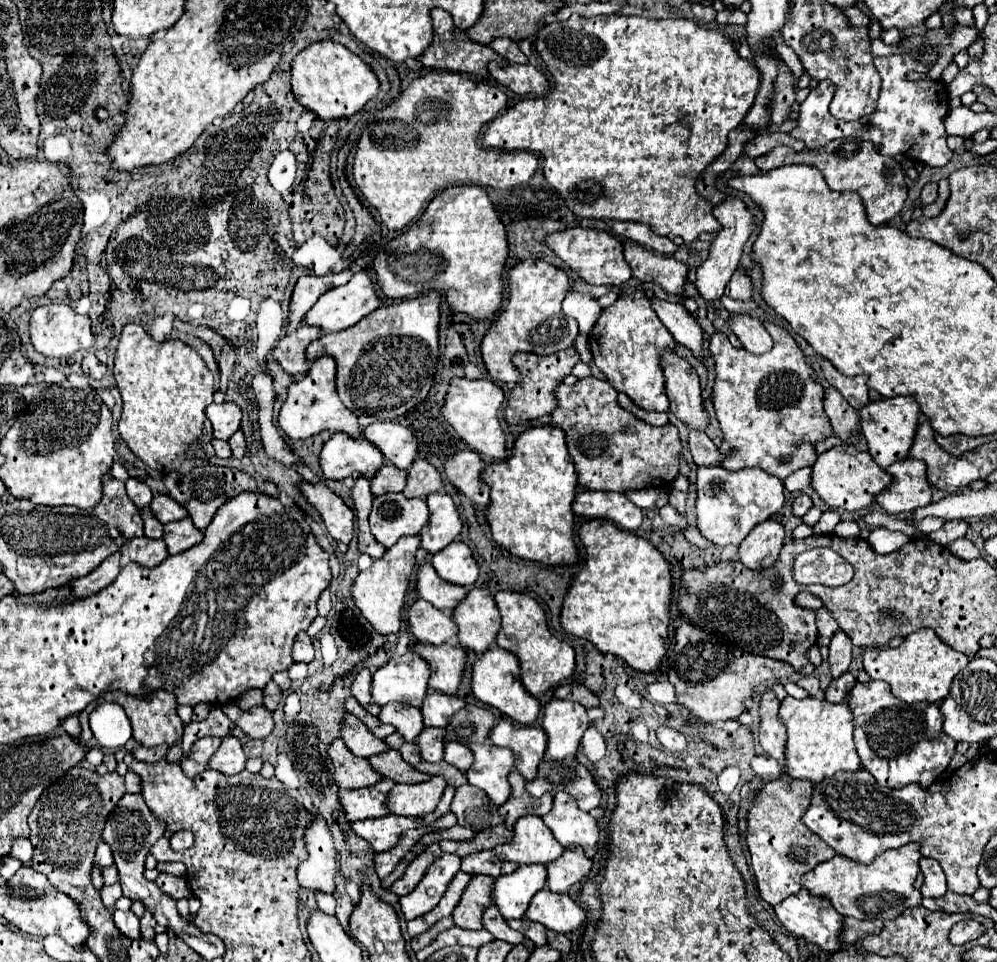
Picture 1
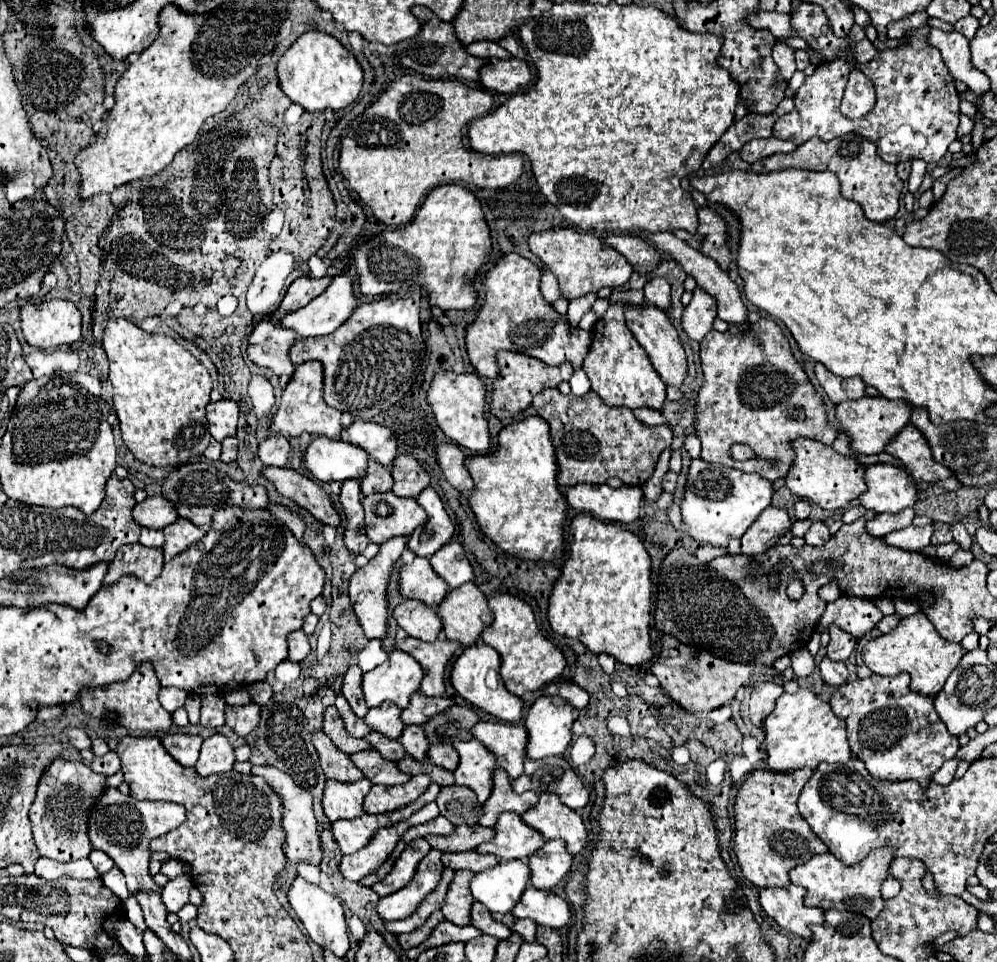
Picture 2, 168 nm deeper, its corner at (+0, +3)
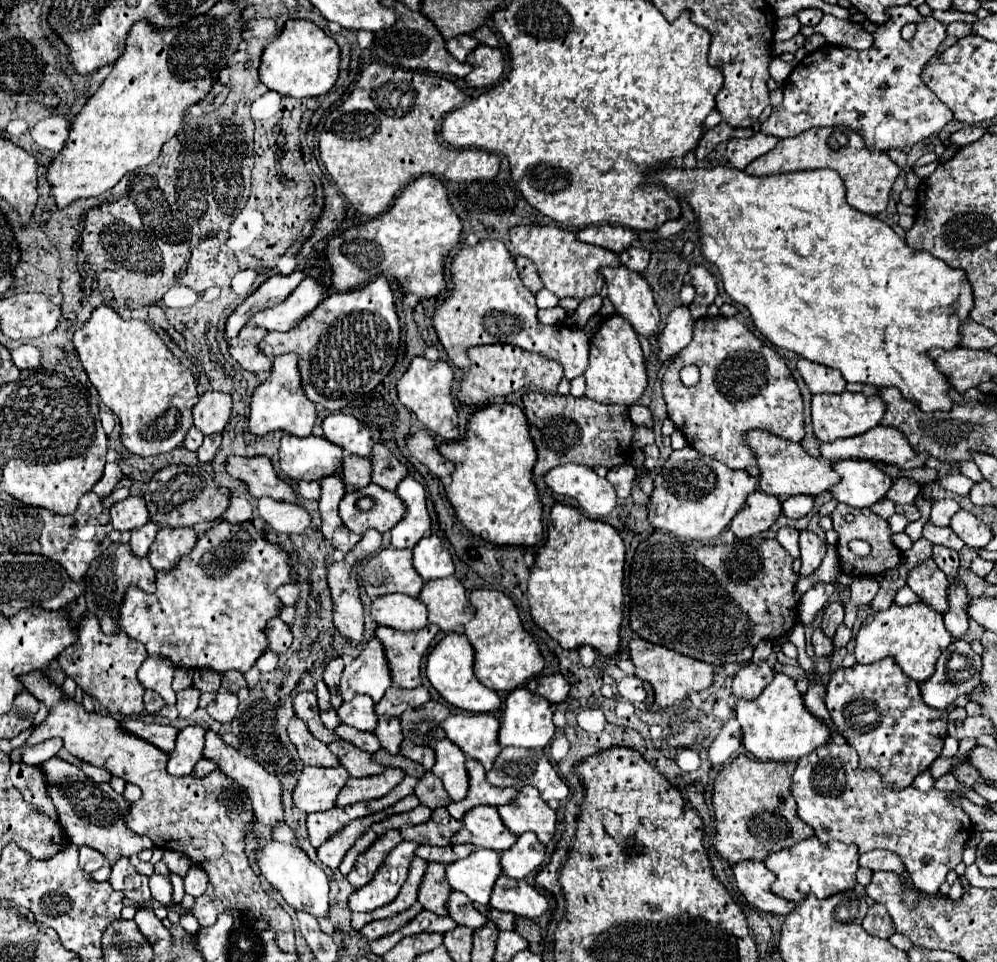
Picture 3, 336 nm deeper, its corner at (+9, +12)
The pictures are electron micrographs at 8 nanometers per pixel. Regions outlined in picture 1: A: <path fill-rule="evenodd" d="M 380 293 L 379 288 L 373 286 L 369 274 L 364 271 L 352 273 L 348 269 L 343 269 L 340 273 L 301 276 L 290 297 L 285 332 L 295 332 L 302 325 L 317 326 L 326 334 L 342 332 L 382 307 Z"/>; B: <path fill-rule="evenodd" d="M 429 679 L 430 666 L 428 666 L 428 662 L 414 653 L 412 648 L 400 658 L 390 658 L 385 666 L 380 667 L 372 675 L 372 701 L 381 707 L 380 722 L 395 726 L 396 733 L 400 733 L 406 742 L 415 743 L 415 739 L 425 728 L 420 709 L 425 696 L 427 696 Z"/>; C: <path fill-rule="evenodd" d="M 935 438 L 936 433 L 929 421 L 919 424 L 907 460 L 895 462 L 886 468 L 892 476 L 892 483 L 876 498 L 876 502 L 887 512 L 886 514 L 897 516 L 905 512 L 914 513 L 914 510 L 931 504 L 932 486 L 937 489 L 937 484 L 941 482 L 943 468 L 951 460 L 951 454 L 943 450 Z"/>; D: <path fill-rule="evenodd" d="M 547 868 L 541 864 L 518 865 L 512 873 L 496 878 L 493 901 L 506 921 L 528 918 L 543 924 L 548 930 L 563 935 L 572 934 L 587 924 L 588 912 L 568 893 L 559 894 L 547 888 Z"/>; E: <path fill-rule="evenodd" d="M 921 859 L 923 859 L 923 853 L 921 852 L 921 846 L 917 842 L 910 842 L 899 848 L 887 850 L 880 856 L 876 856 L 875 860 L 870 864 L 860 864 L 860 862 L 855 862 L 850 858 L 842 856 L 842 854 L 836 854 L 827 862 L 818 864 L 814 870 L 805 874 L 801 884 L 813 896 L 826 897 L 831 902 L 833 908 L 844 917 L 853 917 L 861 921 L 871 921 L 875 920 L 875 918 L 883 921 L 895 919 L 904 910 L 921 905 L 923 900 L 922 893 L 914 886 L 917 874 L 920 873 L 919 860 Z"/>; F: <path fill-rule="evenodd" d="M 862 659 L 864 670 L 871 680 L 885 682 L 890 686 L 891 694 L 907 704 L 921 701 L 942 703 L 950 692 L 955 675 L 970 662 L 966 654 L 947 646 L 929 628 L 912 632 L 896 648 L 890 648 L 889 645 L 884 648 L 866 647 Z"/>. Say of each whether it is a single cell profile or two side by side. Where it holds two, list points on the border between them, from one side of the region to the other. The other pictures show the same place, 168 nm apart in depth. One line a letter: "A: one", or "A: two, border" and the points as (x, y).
A: two, border (352, 273), (344, 283), (329, 288), (316, 300), (303, 316), (304, 324)
B: two, border (381, 707), (392, 700), (415, 705), (419, 709)
C: two, border (908, 456), (923, 462), (926, 466), (926, 478), (932, 485)
D: two, border (546, 887), (544, 886), (530, 900), (524, 916)
E: one
F: one

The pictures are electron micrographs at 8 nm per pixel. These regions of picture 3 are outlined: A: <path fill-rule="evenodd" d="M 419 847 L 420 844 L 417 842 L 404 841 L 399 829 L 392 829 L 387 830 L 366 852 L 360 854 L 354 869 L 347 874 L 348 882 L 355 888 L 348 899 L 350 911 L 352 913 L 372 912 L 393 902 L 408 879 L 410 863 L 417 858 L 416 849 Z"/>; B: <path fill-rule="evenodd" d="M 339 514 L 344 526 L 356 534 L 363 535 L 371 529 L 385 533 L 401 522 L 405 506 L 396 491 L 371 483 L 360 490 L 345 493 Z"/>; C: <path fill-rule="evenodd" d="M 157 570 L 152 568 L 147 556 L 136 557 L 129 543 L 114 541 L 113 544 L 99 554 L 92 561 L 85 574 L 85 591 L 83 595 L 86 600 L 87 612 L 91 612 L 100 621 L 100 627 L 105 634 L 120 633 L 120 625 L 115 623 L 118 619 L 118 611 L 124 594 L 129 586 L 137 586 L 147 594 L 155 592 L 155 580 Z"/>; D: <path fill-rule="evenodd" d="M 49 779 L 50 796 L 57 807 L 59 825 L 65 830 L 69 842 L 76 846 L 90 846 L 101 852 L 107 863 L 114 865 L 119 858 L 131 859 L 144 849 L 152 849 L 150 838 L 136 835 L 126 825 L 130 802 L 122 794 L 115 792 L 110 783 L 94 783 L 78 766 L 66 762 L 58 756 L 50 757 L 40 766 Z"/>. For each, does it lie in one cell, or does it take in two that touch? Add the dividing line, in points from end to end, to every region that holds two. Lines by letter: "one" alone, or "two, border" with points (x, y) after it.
A: two, border (404, 841), (385, 858), (369, 881), (355, 889)
B: one
C: one
D: one

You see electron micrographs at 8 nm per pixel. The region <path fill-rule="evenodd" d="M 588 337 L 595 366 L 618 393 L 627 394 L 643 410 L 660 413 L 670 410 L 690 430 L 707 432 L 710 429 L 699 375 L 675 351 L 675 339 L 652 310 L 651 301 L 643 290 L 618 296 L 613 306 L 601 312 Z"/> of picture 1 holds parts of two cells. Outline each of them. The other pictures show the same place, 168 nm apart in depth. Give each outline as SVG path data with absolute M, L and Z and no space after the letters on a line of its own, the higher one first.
M643 290L618 296L613 306L601 312L588 337L595 366L618 393L627 394L643 410L669 412L661 357L666 351L675 351L676 342L652 310L651 301Z
M666 351L661 362L670 411L690 430L707 432L710 417L701 397L698 373L676 351Z

